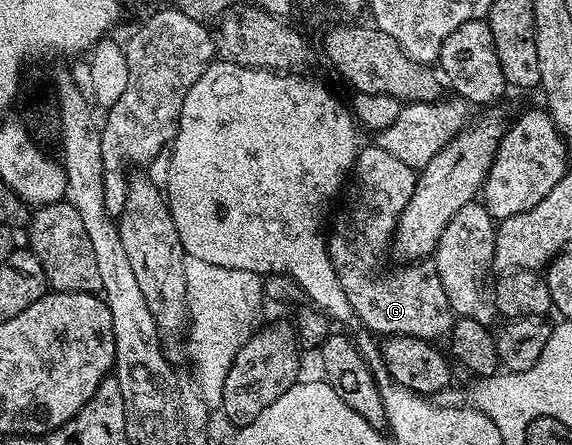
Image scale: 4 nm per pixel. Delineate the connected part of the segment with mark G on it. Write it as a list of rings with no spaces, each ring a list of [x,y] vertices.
[[[378,146],[361,147],[339,201],[340,213],[336,221],[334,216],[326,236],[328,257],[350,302],[353,317],[361,320],[367,331],[380,338],[413,336],[436,342],[439,336],[447,337],[451,333],[454,313],[435,267],[428,262],[408,262],[381,276],[376,273],[384,252],[386,256],[389,251],[398,218],[406,210],[410,194],[414,194],[416,177],[413,168],[394,158],[394,154]]]

